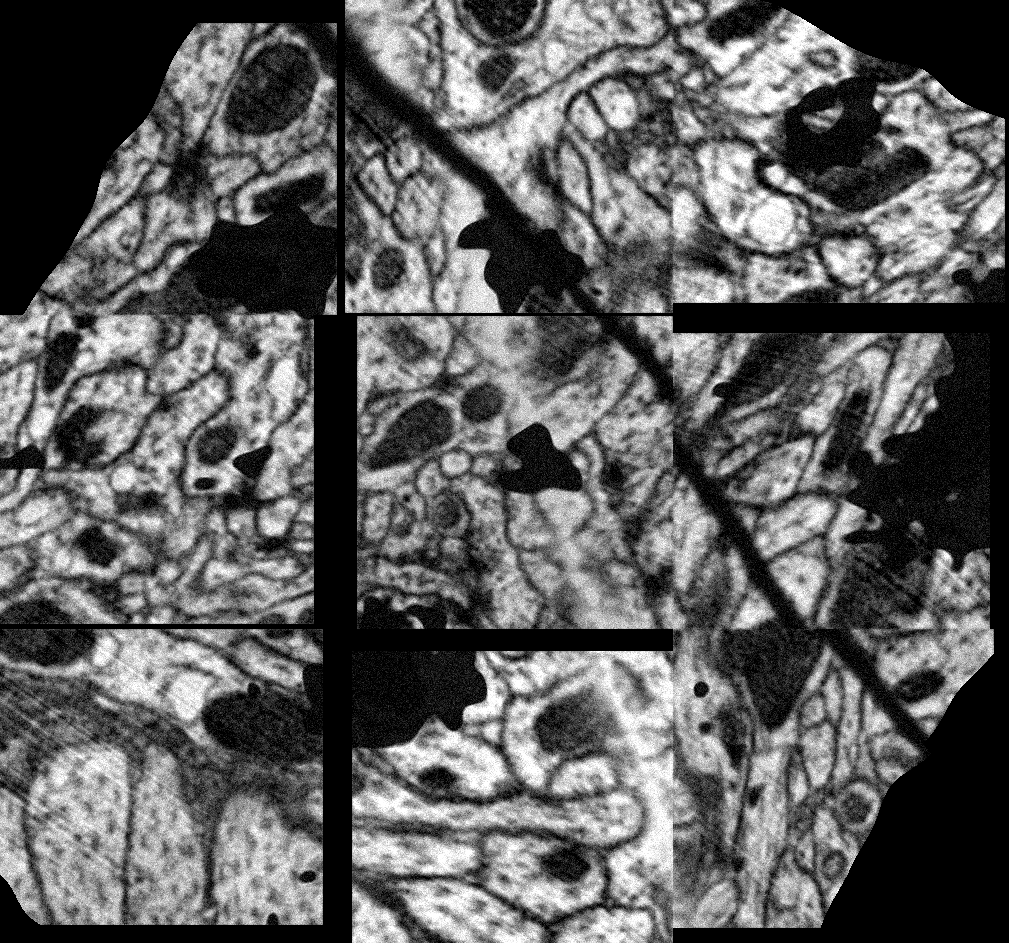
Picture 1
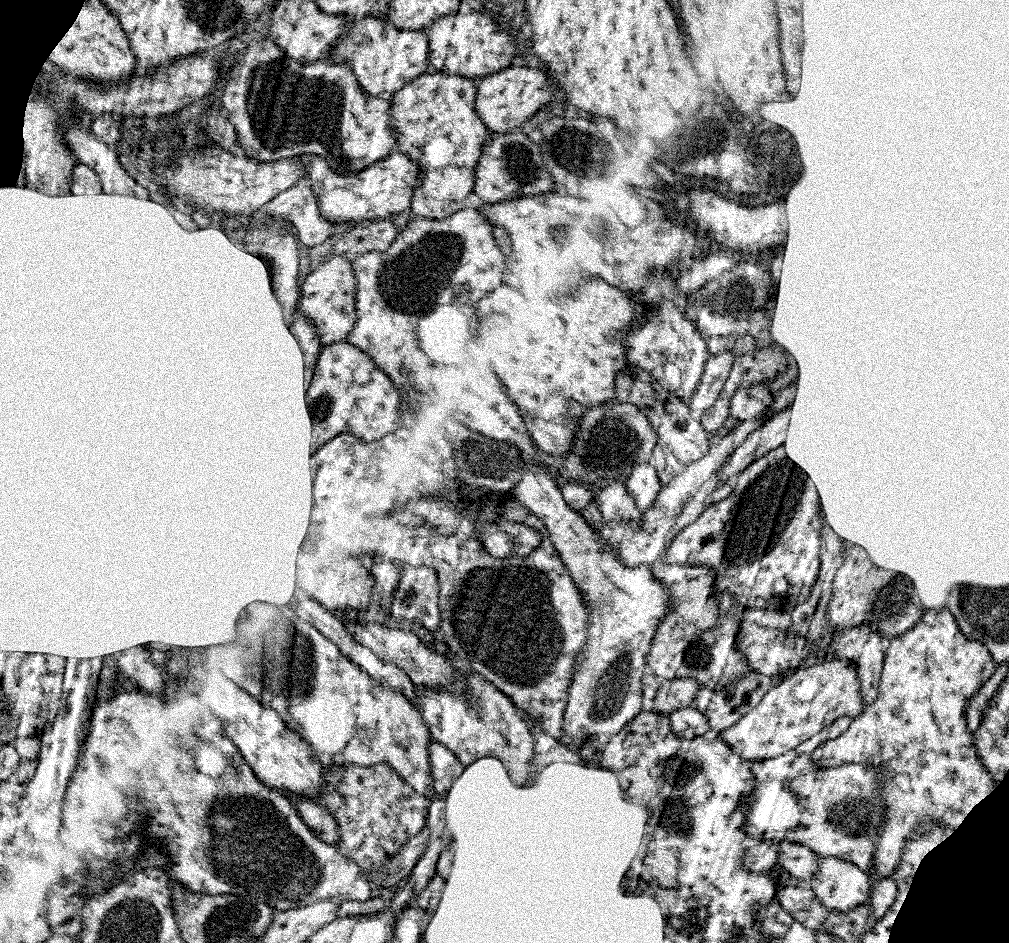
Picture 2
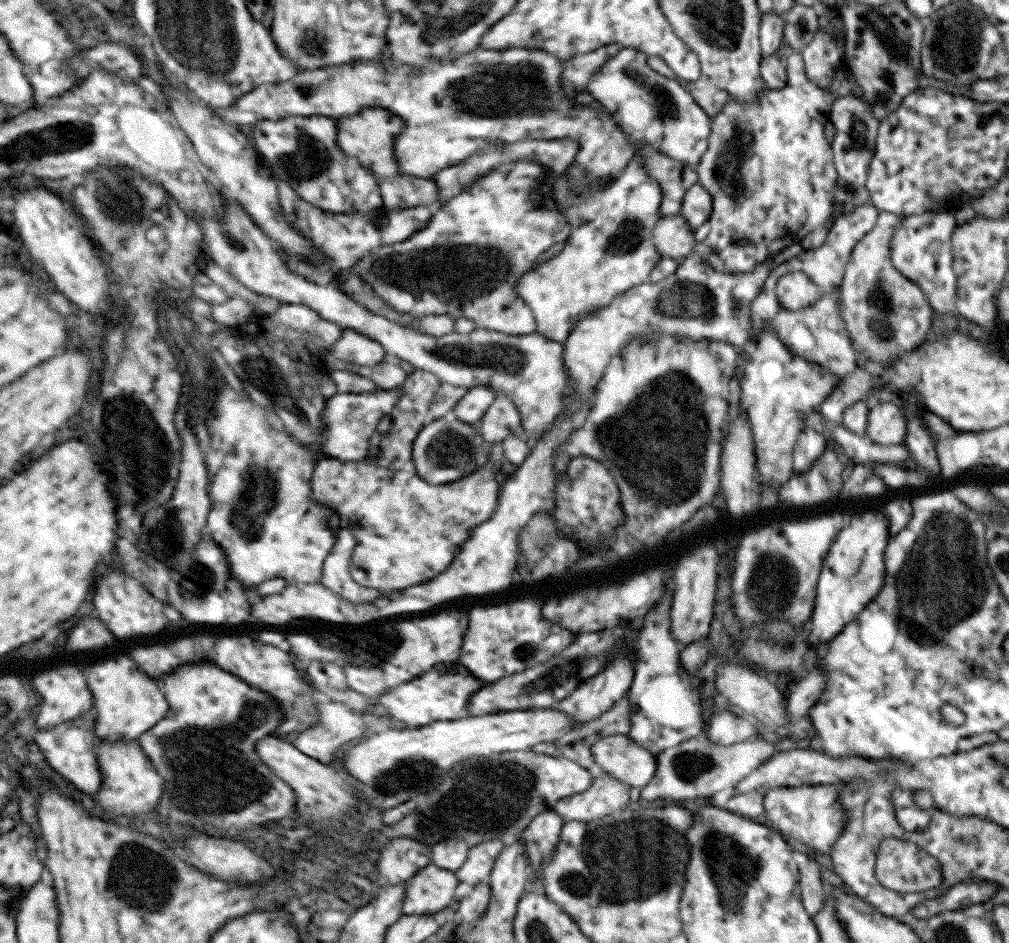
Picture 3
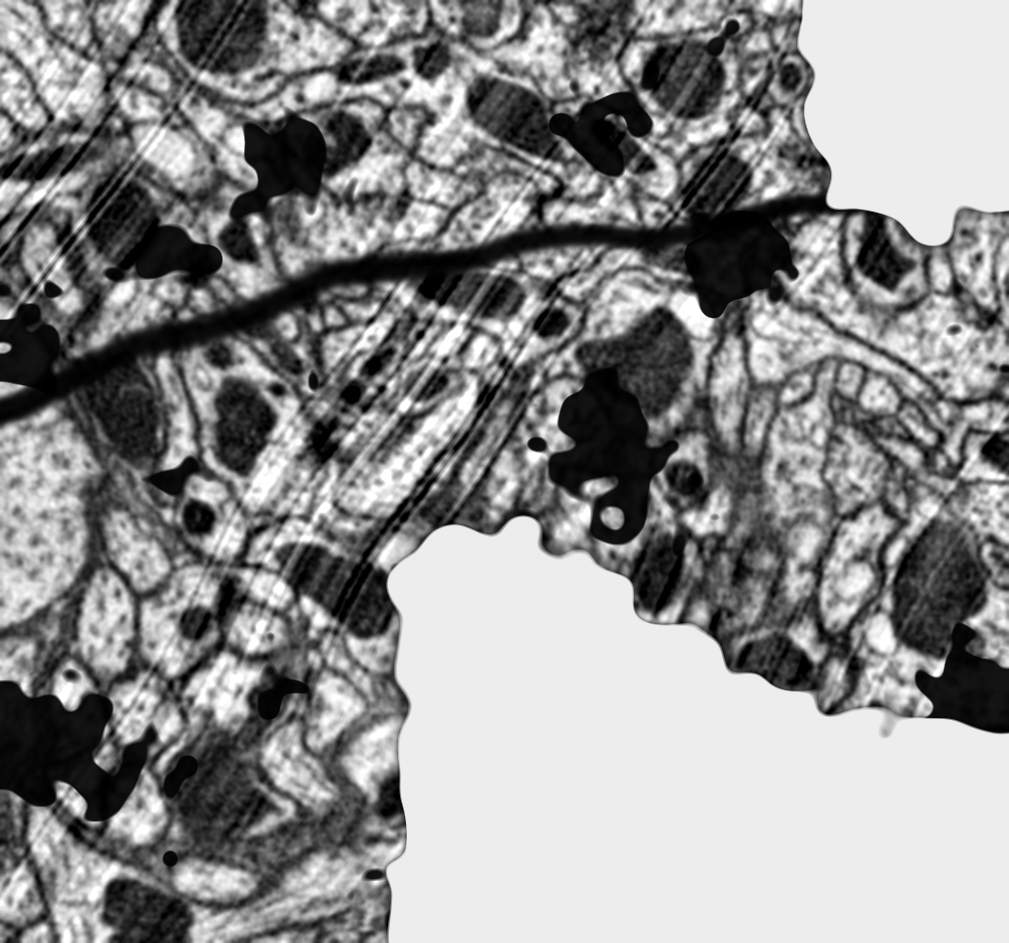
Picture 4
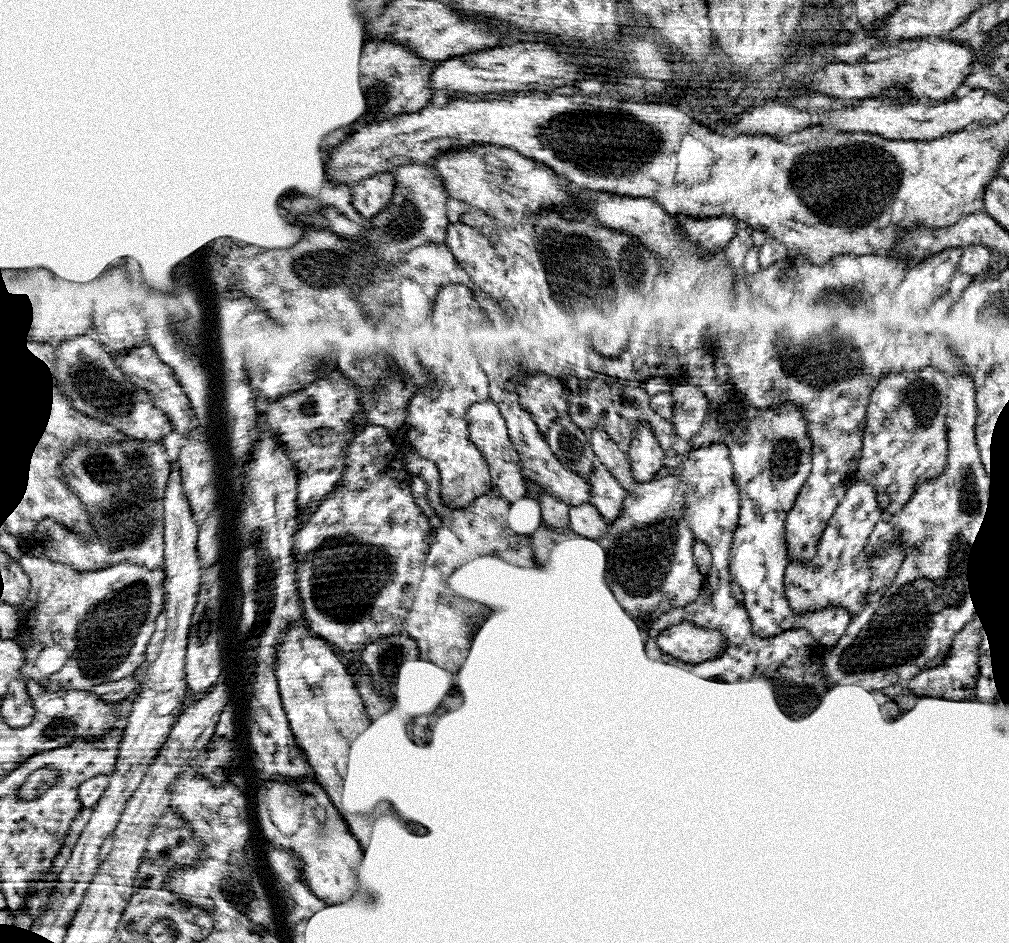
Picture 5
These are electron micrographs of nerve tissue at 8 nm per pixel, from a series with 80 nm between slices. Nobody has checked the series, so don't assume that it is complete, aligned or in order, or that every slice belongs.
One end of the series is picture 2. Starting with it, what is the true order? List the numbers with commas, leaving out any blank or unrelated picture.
2, 3, 4, 1, 5

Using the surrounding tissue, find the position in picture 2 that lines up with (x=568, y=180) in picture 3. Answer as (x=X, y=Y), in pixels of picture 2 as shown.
(x=780, y=622)

